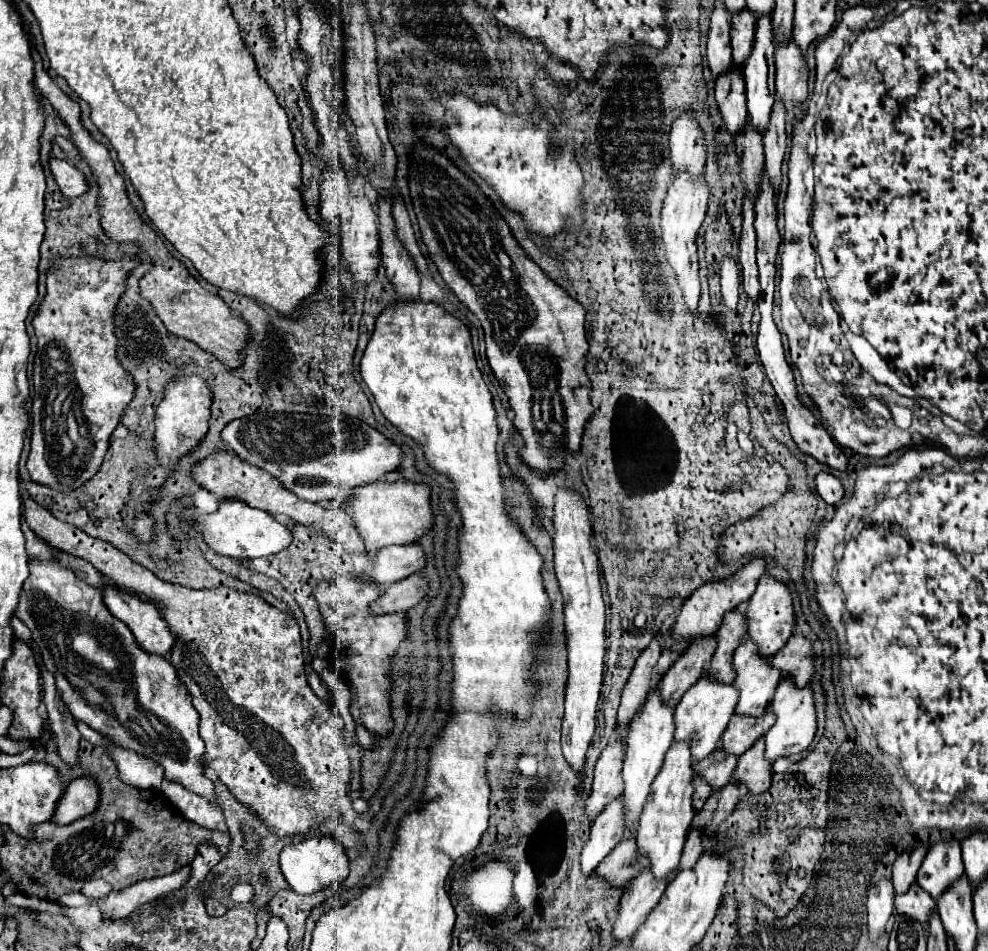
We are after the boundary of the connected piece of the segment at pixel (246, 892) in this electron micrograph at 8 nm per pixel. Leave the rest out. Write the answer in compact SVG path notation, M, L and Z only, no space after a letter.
M249 884L235 885L231 889L230 897L235 902L238 903L247 903L250 902L253 898L254 889Z

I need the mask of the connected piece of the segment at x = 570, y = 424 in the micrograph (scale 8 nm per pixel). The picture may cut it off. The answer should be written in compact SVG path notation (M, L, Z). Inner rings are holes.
M417 145L413 157L411 157L411 169L409 169L409 189L411 189L411 199L413 199L413 205L415 205L415 213L417 213L417 219L419 219L419 227L421 227L421 235L423 235L423 243L427 245L427 251L429 251L429 257L431 261L437 265L445 285L455 293L455 297L467 305L467 309L481 321L483 325L483 331L485 331L485 343L487 343L487 361L495 373L495 377L501 381L503 385L503 391L505 395L509 397L509 403L515 411L515 429L517 433L523 437L525 441L525 447L521 451L521 457L525 459L525 463L529 463L529 467L541 471L541 473L549 473L549 471L557 471L563 467L563 461L565 461L565 451L577 451L579 445L581 445L581 435L583 435L583 425L585 421L589 419L591 415L591 401L589 401L589 379L585 375L585 355L587 355L587 337L585 337L585 309L579 307L577 301L573 301L571 297L567 297L559 285L555 285L523 251L521 247L517 245L517 241L513 239L507 223L497 215L497 211L489 205L489 201L485 199L485 195L479 191L479 187L465 175L461 173L447 157L439 155L437 151L433 149L427 149L427 147L421 147Z

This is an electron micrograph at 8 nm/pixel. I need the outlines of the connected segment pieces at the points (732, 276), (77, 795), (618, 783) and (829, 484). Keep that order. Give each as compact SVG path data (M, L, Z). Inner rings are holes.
M725 257L721 263L721 295L723 295L723 303L729 309L737 307L739 301L739 267L735 263L735 259Z
M91 777L73 779L65 787L61 801L55 805L55 813L51 817L51 823L53 825L73 823L75 819L85 817L91 811L95 811L97 801L99 801L99 787L95 785L95 781Z
M619 741L609 743L605 751L599 755L595 765L595 777L591 785L591 793L585 801L585 815L595 819L607 803L621 797L623 793L623 779L621 779L621 765L623 765L623 747Z
M819 473L815 477L815 489L817 489L819 497L829 505L841 501L841 497L843 497L841 481L837 477L833 477L831 473Z

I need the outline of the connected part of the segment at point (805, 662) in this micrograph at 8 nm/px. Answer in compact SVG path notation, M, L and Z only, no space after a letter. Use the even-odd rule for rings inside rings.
M793 633L785 647L771 657L771 667L779 669L783 677L789 677L795 683L795 687L807 687L813 675L811 659L811 643L803 635Z

